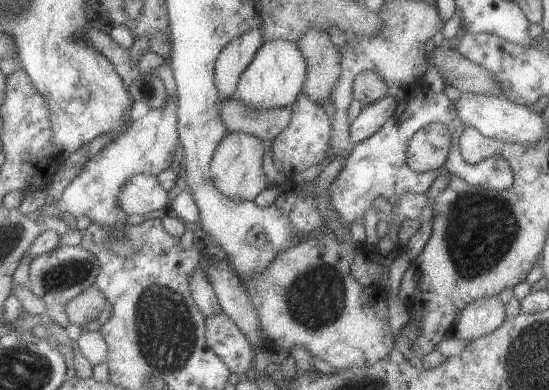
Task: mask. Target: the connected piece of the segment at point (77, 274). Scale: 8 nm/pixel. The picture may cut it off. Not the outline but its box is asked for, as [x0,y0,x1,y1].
[28,245,101,327]

